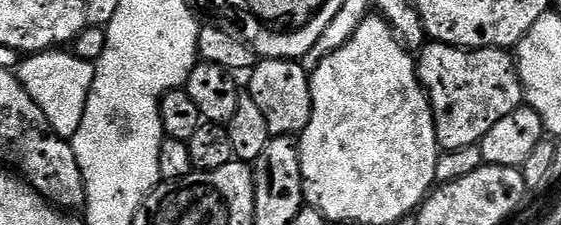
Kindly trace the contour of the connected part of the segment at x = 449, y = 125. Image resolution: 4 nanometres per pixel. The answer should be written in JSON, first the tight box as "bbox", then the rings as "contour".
{"bbox":[415,41,525,151],"contour":[[[429,41],[415,62],[421,86],[433,107],[438,148],[450,151],[480,144],[495,121],[522,106],[525,90],[517,72],[517,60],[508,50],[484,47],[466,51],[464,47]]]}

